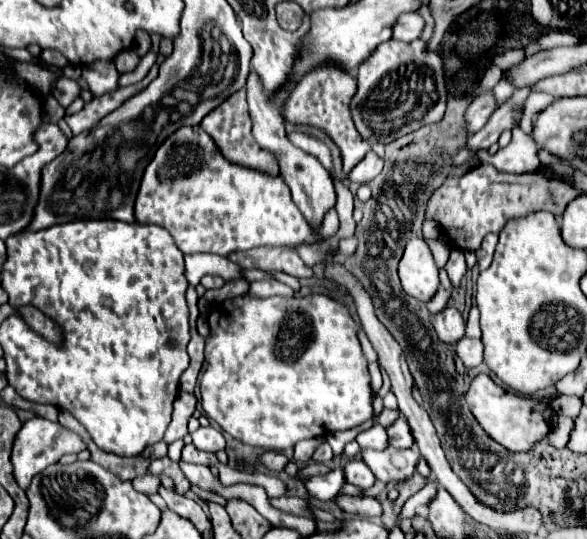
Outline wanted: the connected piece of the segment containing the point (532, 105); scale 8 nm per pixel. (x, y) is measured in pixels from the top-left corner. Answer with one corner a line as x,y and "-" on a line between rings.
544,92
531,93
525,103
524,115
520,122
522,130
530,135
532,129
532,122
536,114
543,111
554,101
552,95

